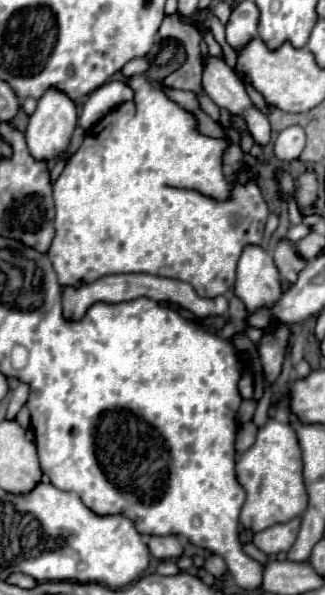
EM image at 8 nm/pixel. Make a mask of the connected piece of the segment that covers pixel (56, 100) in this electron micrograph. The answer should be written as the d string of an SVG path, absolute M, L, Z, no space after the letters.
M48 90L48 94L38 100L38 108L26 128L30 154L36 160L50 160L62 154L68 148L76 122L76 104L66 94L60 94L60 90Z

